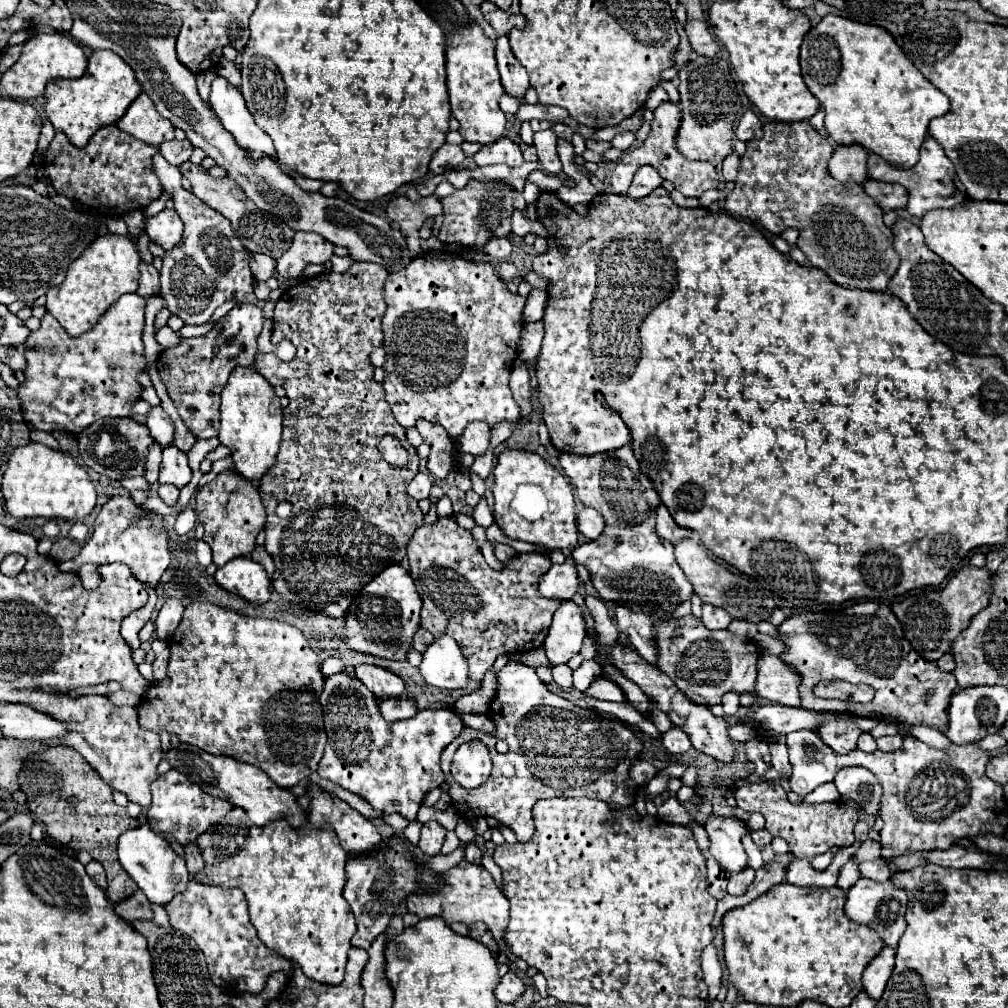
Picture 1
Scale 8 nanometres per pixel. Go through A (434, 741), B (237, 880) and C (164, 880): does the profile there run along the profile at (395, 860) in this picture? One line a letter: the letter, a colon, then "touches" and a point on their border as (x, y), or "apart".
A: apart
B: touches (348, 903)
C: apart

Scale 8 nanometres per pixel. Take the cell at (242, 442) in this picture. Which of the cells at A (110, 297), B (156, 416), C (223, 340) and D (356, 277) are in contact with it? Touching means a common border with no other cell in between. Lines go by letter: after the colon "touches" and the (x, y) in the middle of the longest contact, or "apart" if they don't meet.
A: apart
B: apart
C: touches (222, 391)
D: touches (278, 447)

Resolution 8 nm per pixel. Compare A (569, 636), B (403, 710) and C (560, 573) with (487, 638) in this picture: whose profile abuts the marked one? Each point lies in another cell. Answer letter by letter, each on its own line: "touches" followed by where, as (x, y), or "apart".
A: touches (550, 623)
B: apart
C: touches (544, 595)

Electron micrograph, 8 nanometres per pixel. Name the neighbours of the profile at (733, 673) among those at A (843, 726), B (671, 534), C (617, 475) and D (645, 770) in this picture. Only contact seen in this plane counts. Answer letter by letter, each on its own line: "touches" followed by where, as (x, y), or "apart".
A: apart
B: apart
C: touches (662, 615)
D: apart

